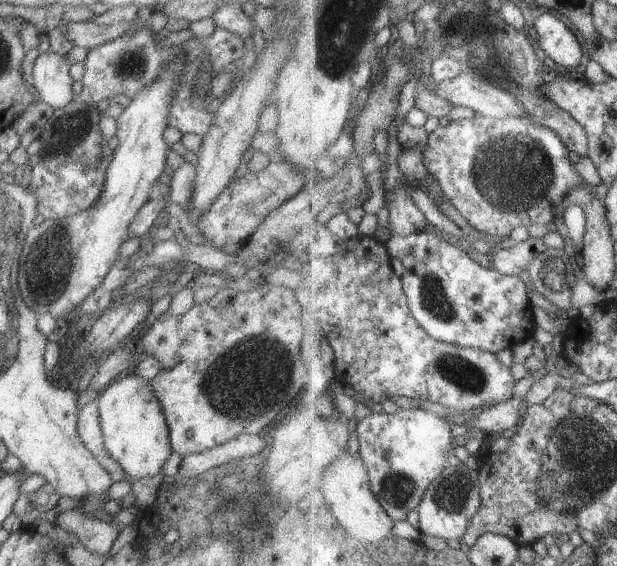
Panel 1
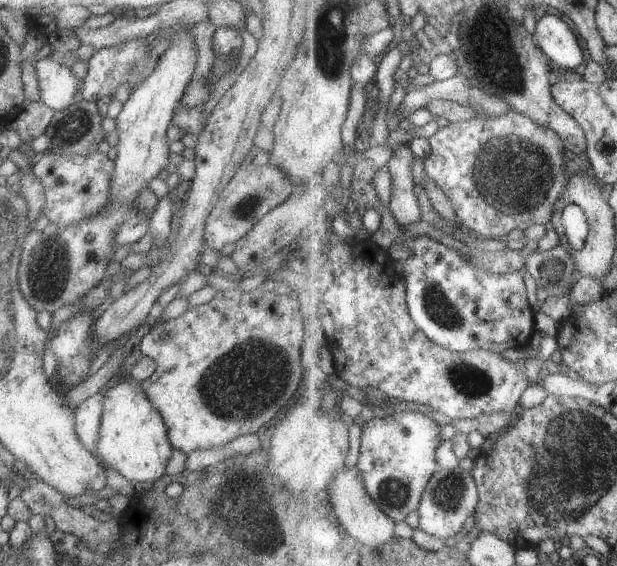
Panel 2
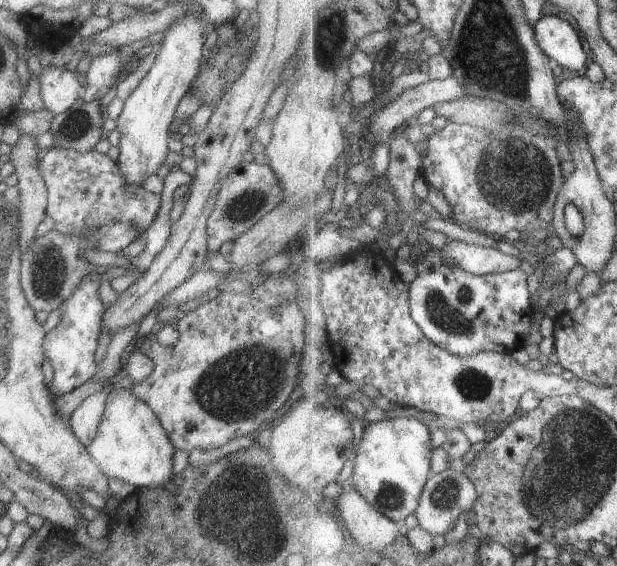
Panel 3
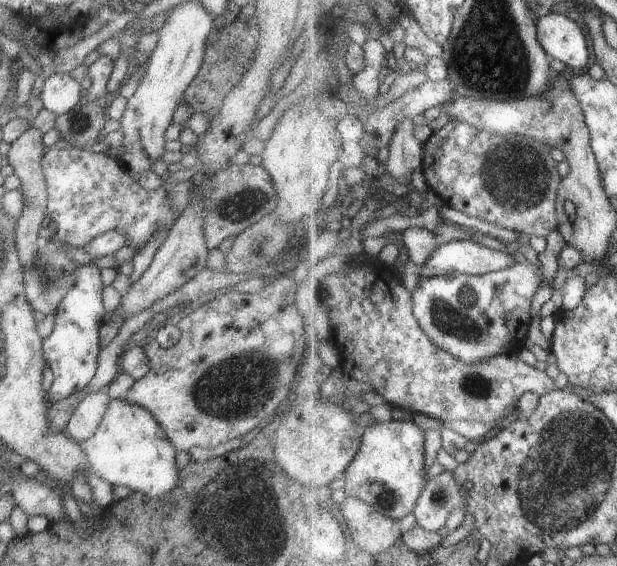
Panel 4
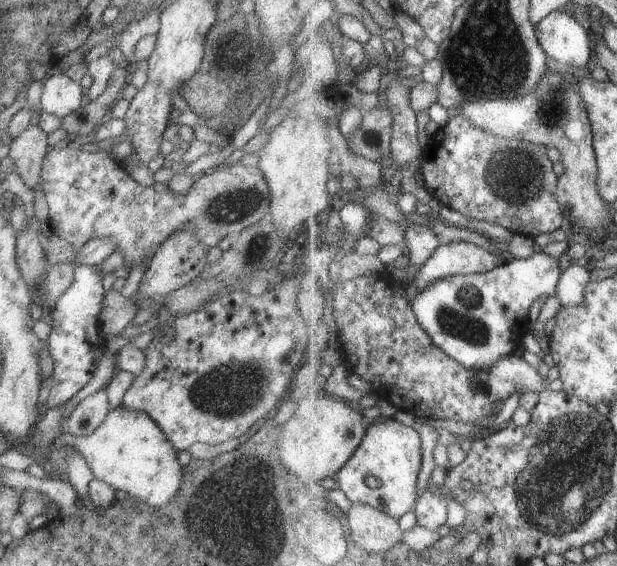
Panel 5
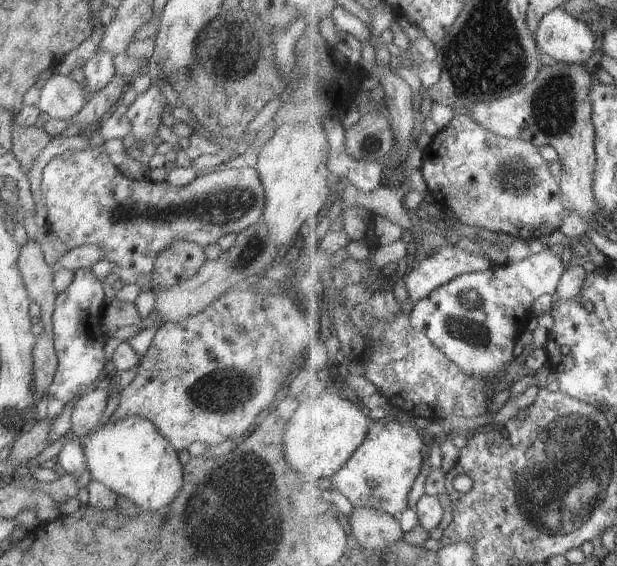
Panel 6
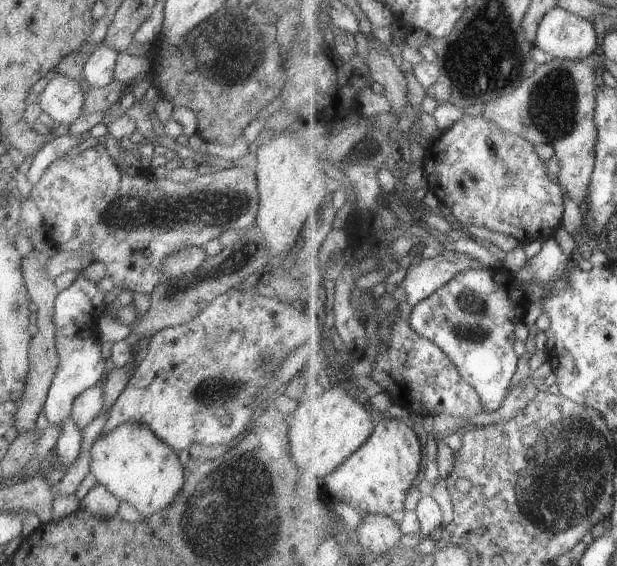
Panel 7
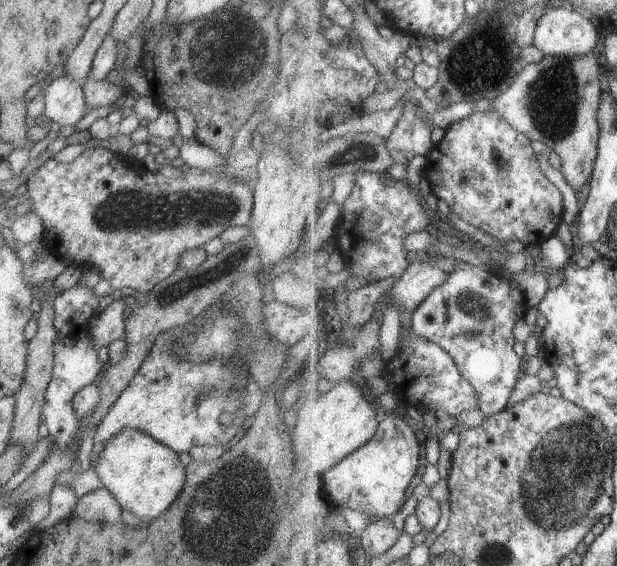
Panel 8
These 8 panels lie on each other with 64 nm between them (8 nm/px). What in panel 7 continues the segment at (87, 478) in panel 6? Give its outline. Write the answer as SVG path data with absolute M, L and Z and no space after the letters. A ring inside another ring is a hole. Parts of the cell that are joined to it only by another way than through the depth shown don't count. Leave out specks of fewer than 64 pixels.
M84 271L77 272L76 280L55 298L53 321L55 324L55 347L59 354L59 363L50 385L44 406L47 420L52 424L62 424L62 434L55 444L53 454L59 458L64 470L78 462L82 448L81 430L71 420L74 399L87 388L102 382L106 376L109 362L102 356L97 331L97 322L106 314L105 292L98 283L90 281Z

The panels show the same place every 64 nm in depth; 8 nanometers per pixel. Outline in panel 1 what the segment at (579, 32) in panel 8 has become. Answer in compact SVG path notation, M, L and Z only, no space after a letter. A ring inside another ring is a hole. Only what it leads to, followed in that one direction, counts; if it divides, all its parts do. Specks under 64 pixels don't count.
M544 14L536 19L538 45L549 55L556 68L575 70L584 60L584 46L570 26L554 14Z

